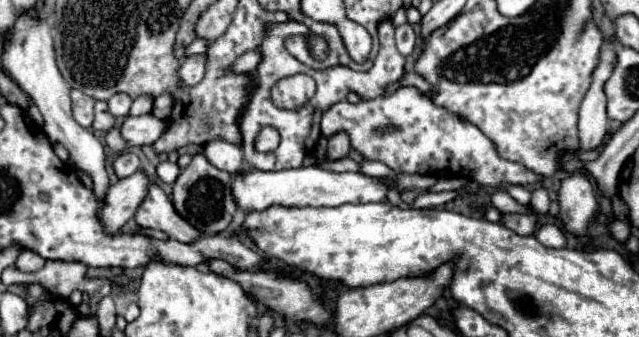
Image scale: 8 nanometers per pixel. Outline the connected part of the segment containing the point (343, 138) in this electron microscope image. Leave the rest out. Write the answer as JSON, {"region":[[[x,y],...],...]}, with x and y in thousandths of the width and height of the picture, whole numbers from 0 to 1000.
{"region":[[[527,392],[515,409],[515,439],[512,439],[512,463],[515,469],[540,469],[543,451],[549,439],[549,415],[543,392]]]}

